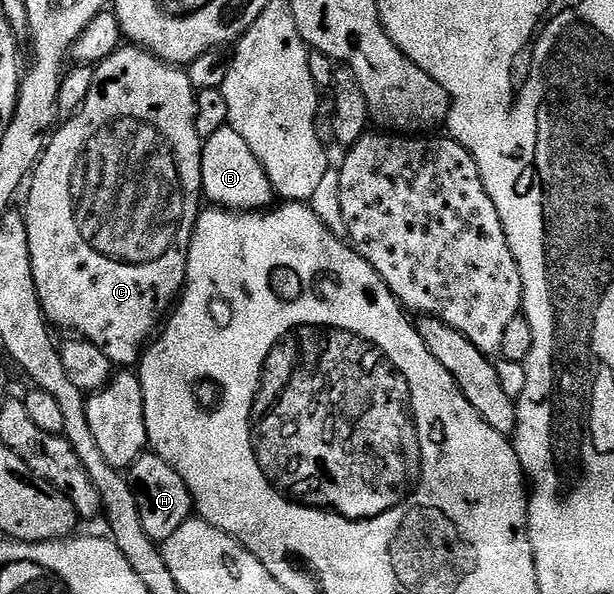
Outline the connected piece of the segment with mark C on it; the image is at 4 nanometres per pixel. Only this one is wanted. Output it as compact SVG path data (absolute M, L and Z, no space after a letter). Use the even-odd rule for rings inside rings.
M123 46L102 60L94 68L94 85L84 106L66 124L51 135L38 167L28 180L30 193L26 196L24 215L28 226L28 250L32 258L32 278L36 278L36 294L47 320L55 329L67 328L67 333L77 334L92 342L116 366L134 366L142 359L144 349L152 337L163 327L168 313L175 307L186 287L188 250L194 233L194 223L200 215L198 200L202 194L202 146L204 138L196 130L196 89L190 81L189 71L177 64L165 64L141 46Z

